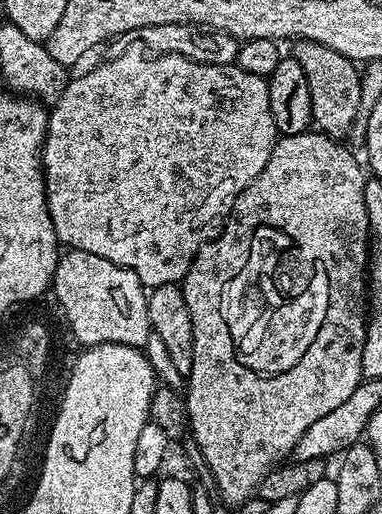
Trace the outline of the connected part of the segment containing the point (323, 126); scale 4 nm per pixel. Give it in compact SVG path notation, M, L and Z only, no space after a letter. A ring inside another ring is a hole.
M311 40L292 41L292 59L299 62L307 76L307 85L311 94L312 127L326 136L345 138L350 129L358 123L357 115L362 115L361 75L358 65L343 54L323 46L323 42ZM343 136L343 137L341 137Z

